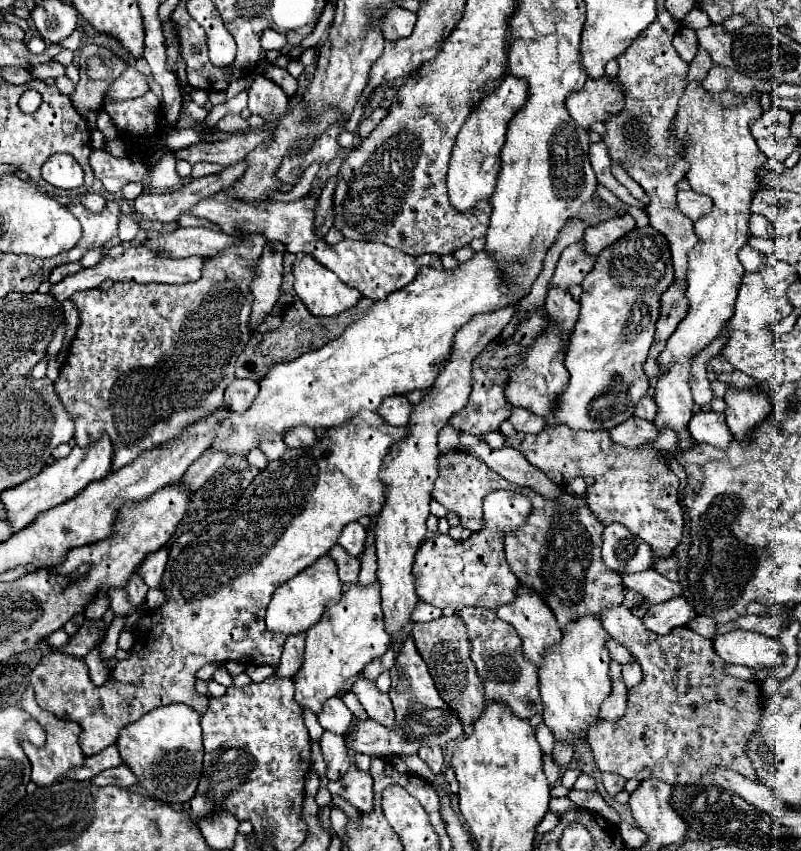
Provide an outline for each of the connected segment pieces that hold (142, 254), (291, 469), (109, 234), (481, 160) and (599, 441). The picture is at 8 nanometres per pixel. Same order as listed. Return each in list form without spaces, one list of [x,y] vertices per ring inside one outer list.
[[[129,247],[125,249],[125,253],[117,259],[111,259],[109,255],[105,259],[101,259],[95,267],[89,269],[81,269],[79,273],[65,277],[61,283],[51,287],[51,293],[57,297],[57,301],[65,301],[69,299],[75,291],[83,291],[83,289],[93,289],[99,287],[103,281],[111,279],[111,281],[137,281],[137,283],[171,283],[171,285],[185,285],[185,283],[193,283],[201,277],[201,269],[205,265],[205,257],[185,257],[185,259],[163,259],[153,255],[149,249],[145,247]]]
[[[362,409],[357,416],[353,419],[346,421],[345,425],[341,427],[333,427],[333,429],[327,429],[325,435],[321,437],[321,443],[317,445],[317,449],[289,449],[281,459],[277,461],[269,461],[269,465],[253,479],[253,483],[243,491],[243,495],[237,499],[237,503],[233,507],[227,507],[221,511],[221,517],[217,517],[215,525],[211,527],[205,527],[203,525],[203,533],[195,533],[193,531],[187,531],[183,533],[181,537],[177,537],[177,541],[171,545],[169,549],[169,561],[167,561],[167,569],[163,573],[163,591],[165,595],[169,597],[169,603],[163,605],[161,609],[155,609],[151,611],[151,617],[147,617],[147,613],[143,615],[143,621],[139,621],[133,629],[133,635],[135,635],[135,645],[131,649],[131,655],[125,659],[125,661],[117,661],[115,669],[111,671],[109,679],[105,685],[101,687],[95,687],[89,679],[89,669],[85,665],[83,659],[79,657],[71,657],[71,655],[65,655],[65,653],[49,653],[41,659],[41,663],[35,667],[35,671],[31,673],[31,687],[35,689],[35,697],[37,697],[37,703],[41,709],[49,711],[51,715],[59,717],[59,719],[65,719],[65,721],[75,721],[81,725],[81,739],[79,739],[79,745],[83,749],[85,755],[95,755],[99,751],[103,751],[105,747],[113,745],[121,733],[121,729],[137,719],[141,719],[145,713],[149,713],[151,709],[157,709],[161,705],[169,705],[169,703],[185,703],[189,707],[193,707],[195,711],[199,713],[205,713],[207,709],[207,697],[201,697],[193,691],[193,683],[195,683],[195,671],[201,669],[203,665],[207,663],[225,663],[225,661],[237,661],[237,663],[251,663],[251,665],[271,665],[271,667],[277,667],[279,665],[279,657],[283,653],[283,643],[285,643],[285,637],[283,635],[275,635],[271,631],[267,631],[265,627],[265,611],[267,611],[267,605],[271,601],[271,595],[275,593],[275,589],[289,581],[291,577],[295,577],[297,573],[301,573],[303,569],[307,569],[309,565],[313,565],[319,557],[323,557],[335,543],[337,543],[337,537],[341,535],[341,529],[351,523],[351,521],[357,521],[359,517],[363,515],[369,515],[369,517],[377,517],[383,503],[385,503],[385,483],[379,481],[379,469],[381,469],[381,463],[385,459],[385,455],[389,453],[391,445],[395,445],[397,441],[403,441],[405,437],[409,435],[409,427],[393,427],[389,423],[385,423],[383,419],[375,412]]]
[[[109,201],[107,209],[103,213],[91,213],[81,203],[70,204],[67,208],[83,225],[83,237],[81,237],[79,245],[63,255],[63,257],[67,257],[67,261],[79,261],[85,255],[85,251],[101,247],[117,235],[117,223],[119,223],[121,211],[115,201]]]
[[[505,75],[503,83],[485,97],[477,109],[467,117],[461,131],[457,133],[457,141],[453,145],[453,153],[449,159],[449,171],[447,171],[447,189],[449,189],[449,201],[453,209],[459,213],[473,211],[479,201],[485,201],[493,195],[497,185],[497,175],[501,169],[501,147],[505,143],[505,133],[511,117],[525,105],[527,99],[527,85],[525,81]]]
[[[557,425],[545,427],[539,435],[527,435],[519,453],[557,485],[569,485],[575,477],[595,477],[595,483],[587,487],[589,509],[605,525],[621,523],[639,535],[651,545],[655,557],[667,557],[679,545],[683,531],[683,509],[677,503],[679,479],[667,469],[658,450],[647,445],[625,449],[611,441],[607,431],[575,431]]]

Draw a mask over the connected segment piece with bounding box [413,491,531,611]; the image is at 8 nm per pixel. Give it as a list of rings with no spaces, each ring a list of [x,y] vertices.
[[[493,491],[483,499],[483,513],[483,529],[469,539],[455,541],[449,535],[435,533],[419,547],[413,575],[417,595],[423,603],[439,609],[453,607],[455,611],[461,611],[463,607],[497,609],[499,605],[515,601],[519,579],[507,565],[503,537],[505,533],[517,531],[519,525],[525,525],[531,513],[531,501],[517,491]]]

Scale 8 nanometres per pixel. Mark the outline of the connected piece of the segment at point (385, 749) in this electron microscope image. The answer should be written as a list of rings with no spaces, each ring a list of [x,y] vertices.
[[[411,637],[405,639],[405,643],[399,651],[399,657],[389,673],[391,673],[389,697],[391,697],[391,703],[395,709],[395,725],[393,725],[393,729],[389,729],[373,719],[359,721],[357,733],[353,733],[355,735],[353,749],[357,753],[365,753],[371,757],[383,757],[383,759],[391,757],[391,755],[415,755],[417,749],[423,745],[445,747],[449,741],[455,741],[457,737],[463,735],[461,719],[441,699],[441,695],[429,675],[429,669],[425,665],[425,661],[421,659],[421,655],[417,653]]]

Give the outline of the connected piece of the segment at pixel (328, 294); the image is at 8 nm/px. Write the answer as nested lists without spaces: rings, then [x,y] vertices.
[[[301,255],[293,263],[295,291],[305,307],[317,315],[339,315],[341,311],[353,307],[361,293],[347,287],[333,271],[325,269],[311,255]]]

